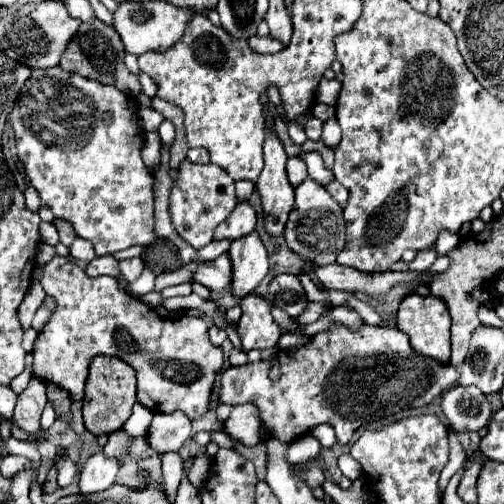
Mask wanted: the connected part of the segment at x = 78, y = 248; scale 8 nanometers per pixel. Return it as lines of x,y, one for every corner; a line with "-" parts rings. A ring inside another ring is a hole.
77,237
77,239
73,241
73,245
71,245
71,257
83,259
83,261
91,261
91,259
95,259
97,255
95,255
95,249
93,249
93,243
91,243
91,241
87,241
87,239
83,239
83,237

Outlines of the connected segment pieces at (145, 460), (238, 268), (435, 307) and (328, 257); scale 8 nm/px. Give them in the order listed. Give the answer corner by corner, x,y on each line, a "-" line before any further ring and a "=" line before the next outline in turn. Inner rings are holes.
119,429
109,435
103,453
121,461
117,475
119,485
143,487
147,481
163,481
159,467
161,457
155,449
151,449
147,437
131,437
125,429
=
251,231
249,235
235,239
231,243
229,255
233,261
233,289
231,289
231,293
237,299
243,299
267,275
269,257
267,257
267,251
265,251
257,231
=
407,295
399,305
397,329
403,331
409,337
409,343
411,343
413,351
417,351
419,355
431,357
431,359
441,361
441,363
449,363
449,353
451,353
449,327
451,327
451,319
449,319
447,307
441,299
437,299
433,295
429,295
429,297
=
305,179
295,187
295,205
289,213
285,225
285,241
289,249
299,253
303,259
313,261
315,265
331,265
345,245
345,219
341,207
331,199
325,187
319,187
313,179

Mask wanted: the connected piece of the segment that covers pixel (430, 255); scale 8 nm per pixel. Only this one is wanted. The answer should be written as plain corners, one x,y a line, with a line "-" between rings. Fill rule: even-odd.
431,249
431,251
421,251
421,253
417,253
417,257
415,257
415,261
411,263
411,265
405,265
405,263
397,263
395,267
391,267
391,269
397,269
397,271
425,271
425,269
429,269
431,265
433,265
433,261
437,259
437,255
435,255
435,249

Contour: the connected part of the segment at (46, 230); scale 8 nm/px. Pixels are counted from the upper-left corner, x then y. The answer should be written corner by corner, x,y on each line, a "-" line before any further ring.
41,223
41,239
49,241
49,245
57,245
59,243
59,233
57,233
53,223

